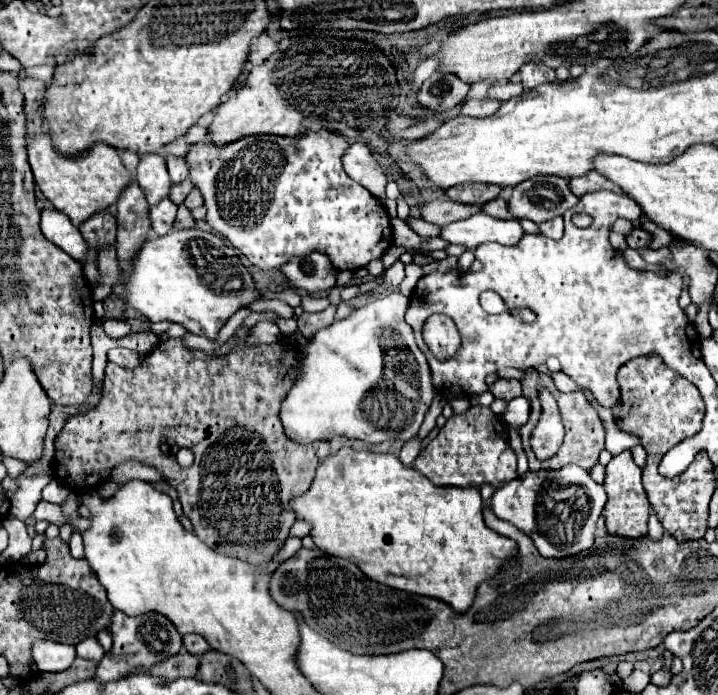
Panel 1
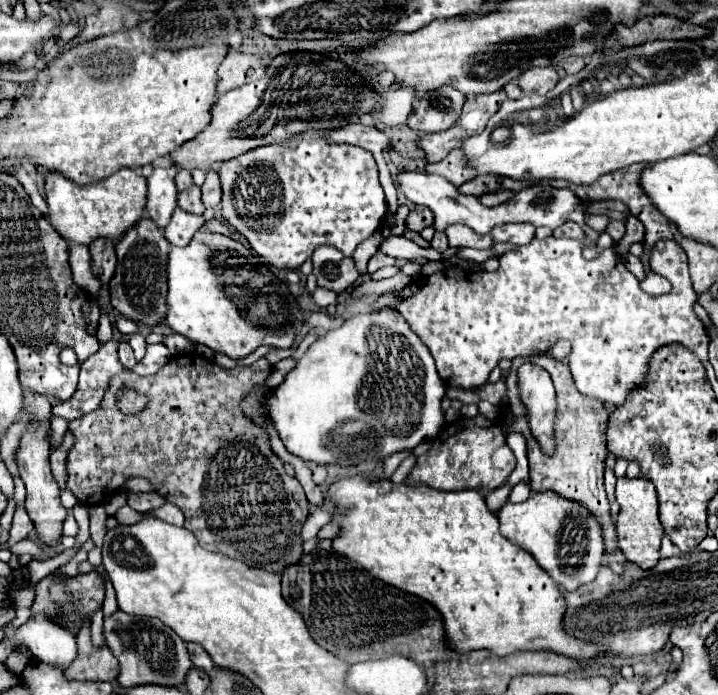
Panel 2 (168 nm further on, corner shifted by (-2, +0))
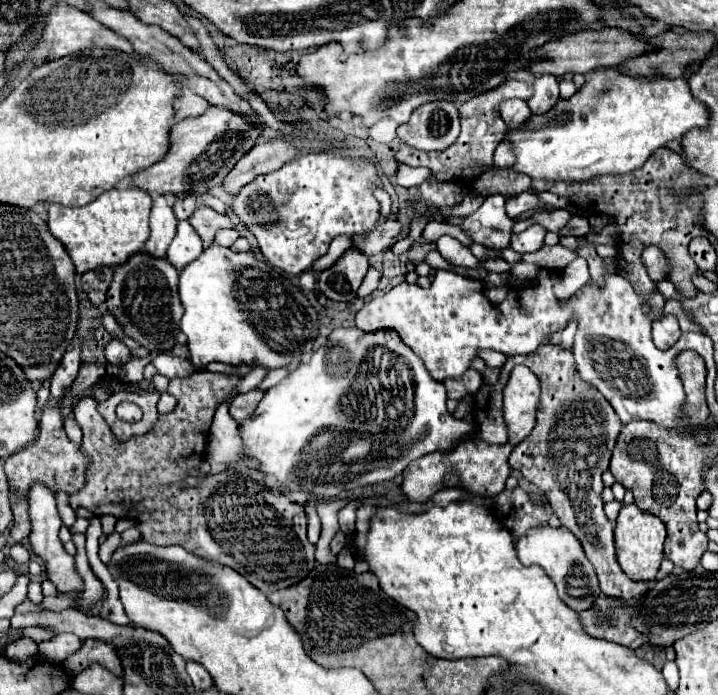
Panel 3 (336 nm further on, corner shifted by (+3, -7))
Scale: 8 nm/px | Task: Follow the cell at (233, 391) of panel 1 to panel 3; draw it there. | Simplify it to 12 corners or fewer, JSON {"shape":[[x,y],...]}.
{"shape":[[239,375],[171,379],[123,443],[83,395],[71,507],[137,519],[273,593],[315,565],[303,505],[237,469],[183,485]]}

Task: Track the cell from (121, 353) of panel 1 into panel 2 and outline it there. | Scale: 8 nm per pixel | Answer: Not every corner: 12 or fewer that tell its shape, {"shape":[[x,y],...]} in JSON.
{"shape":[[120,342],[118,356],[124,368],[134,368],[134,352],[128,342]]}

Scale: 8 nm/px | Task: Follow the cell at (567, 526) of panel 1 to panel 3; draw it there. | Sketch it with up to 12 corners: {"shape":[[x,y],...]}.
{"shape":[[531,527],[515,539],[575,611],[601,595],[597,573],[567,527]]}

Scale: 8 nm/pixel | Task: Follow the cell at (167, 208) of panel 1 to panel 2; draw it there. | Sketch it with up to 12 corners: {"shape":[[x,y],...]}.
{"shape":[[176,208],[164,236],[186,246],[204,226],[202,216]]}

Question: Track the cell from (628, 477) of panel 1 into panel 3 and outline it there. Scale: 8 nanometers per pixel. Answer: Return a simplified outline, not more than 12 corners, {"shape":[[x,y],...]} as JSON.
{"shape":[[621,505],[617,561],[633,581],[655,579],[665,525]]}

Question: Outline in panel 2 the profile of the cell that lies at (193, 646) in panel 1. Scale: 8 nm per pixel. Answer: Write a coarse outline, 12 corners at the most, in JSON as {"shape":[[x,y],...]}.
{"shape":[[188,644],[194,668],[208,674],[214,670],[212,658],[202,646]]}

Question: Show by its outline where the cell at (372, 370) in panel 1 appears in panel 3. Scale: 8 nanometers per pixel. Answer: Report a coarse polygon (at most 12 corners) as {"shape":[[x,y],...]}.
{"shape":[[331,331],[239,425],[337,497],[473,425],[397,331]]}

